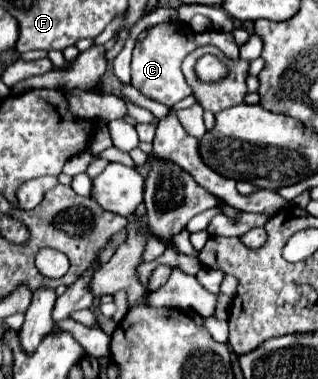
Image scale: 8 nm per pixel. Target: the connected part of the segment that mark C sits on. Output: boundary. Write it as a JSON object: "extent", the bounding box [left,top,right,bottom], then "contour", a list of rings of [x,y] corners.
{"extent":[132,21,238,107],"contour":[[[172,21],[172,23],[160,23],[154,25],[144,39],[136,41],[134,55],[132,55],[132,87],[136,87],[146,97],[164,103],[172,107],[174,103],[182,101],[184,97],[192,95],[192,87],[186,83],[180,65],[188,53],[202,45],[216,45],[228,59],[238,59],[238,45],[230,33],[208,29],[204,33],[192,33],[184,21]]]}

